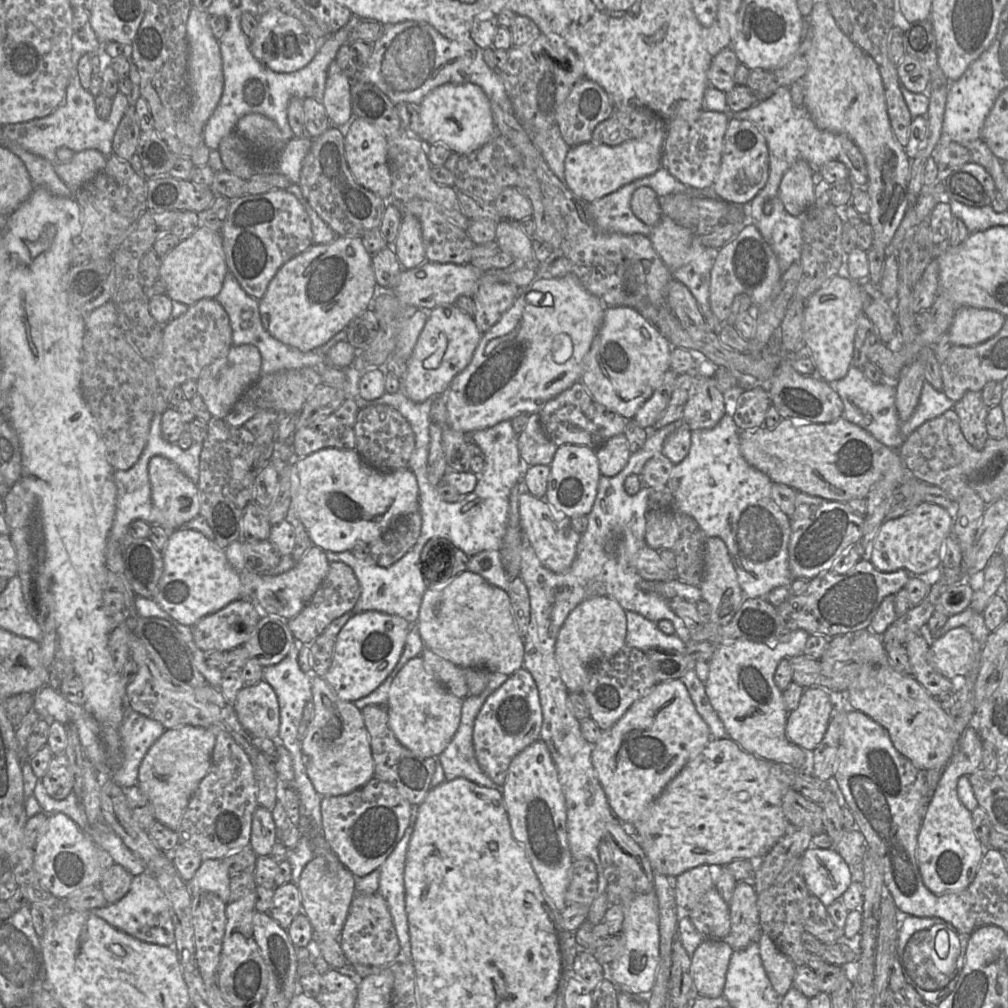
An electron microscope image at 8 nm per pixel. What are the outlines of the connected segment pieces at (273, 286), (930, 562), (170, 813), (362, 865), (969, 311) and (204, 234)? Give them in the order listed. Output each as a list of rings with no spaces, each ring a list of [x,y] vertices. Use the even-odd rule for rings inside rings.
[[[337,237],[334,241],[311,245],[306,251],[280,267],[259,300],[259,313],[264,329],[278,341],[301,352],[312,351],[326,344],[358,315],[368,310],[376,279],[372,256],[363,246],[361,237]]]
[[[921,502],[898,518],[886,519],[881,524],[867,557],[862,559],[868,559],[881,572],[905,569],[911,575],[923,575],[941,566],[943,543],[952,534],[954,522],[947,509],[935,503]]]
[[[185,725],[167,729],[146,753],[139,768],[138,786],[151,802],[156,821],[177,832],[190,798],[206,776],[212,762],[216,734],[207,728]]]
[[[373,777],[359,789],[340,796],[321,799],[325,840],[333,853],[356,878],[379,869],[402,839],[409,826],[412,804],[397,788]]]
[[[958,308],[948,330],[952,345],[973,346],[983,343],[1001,330],[1005,319],[1002,313],[991,309]]]
[[[201,225],[191,236],[181,241],[161,259],[159,277],[164,281],[166,294],[172,301],[191,306],[201,299],[215,298],[221,291],[228,272],[220,231]]]

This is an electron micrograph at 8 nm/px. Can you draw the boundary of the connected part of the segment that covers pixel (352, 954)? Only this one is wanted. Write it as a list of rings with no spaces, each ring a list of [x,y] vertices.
[[[356,891],[339,940],[346,960],[352,967],[389,966],[397,960],[401,950],[388,904],[379,892],[363,894]]]

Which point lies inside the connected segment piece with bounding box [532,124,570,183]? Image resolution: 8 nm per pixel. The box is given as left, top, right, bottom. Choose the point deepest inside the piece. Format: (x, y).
(553, 148)

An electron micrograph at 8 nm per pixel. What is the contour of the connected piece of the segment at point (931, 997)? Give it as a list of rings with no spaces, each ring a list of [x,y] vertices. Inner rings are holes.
[[[901,916],[897,957],[905,981],[915,988],[924,1002],[936,1007],[953,991],[959,980],[970,935],[958,932],[950,923],[938,917]]]

